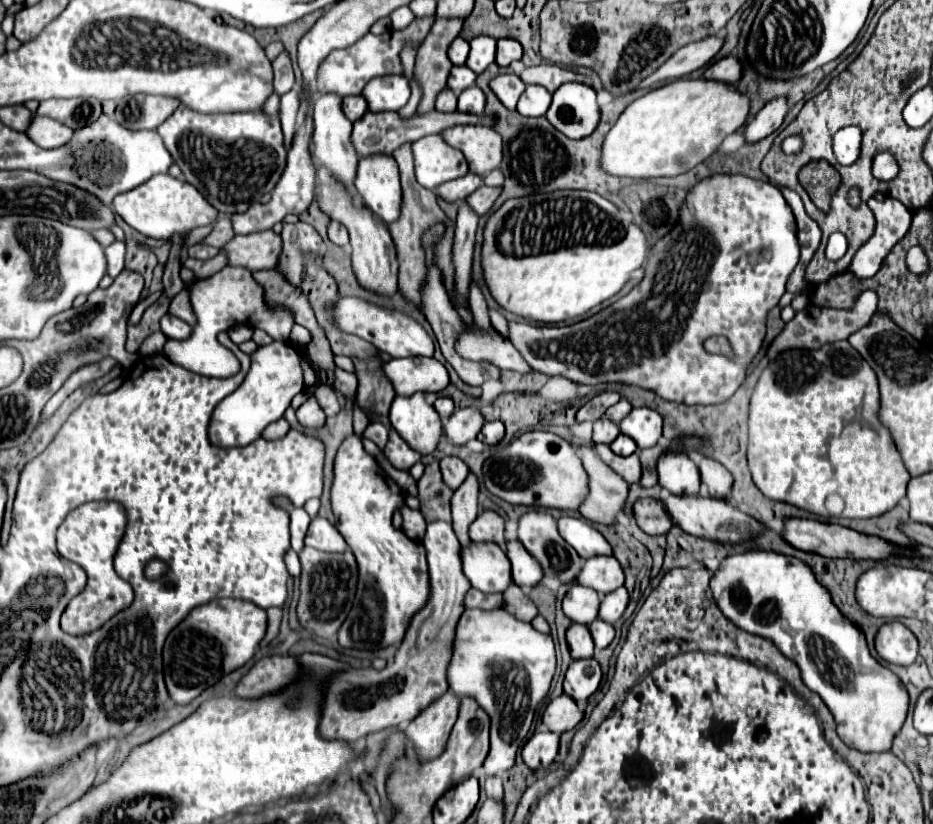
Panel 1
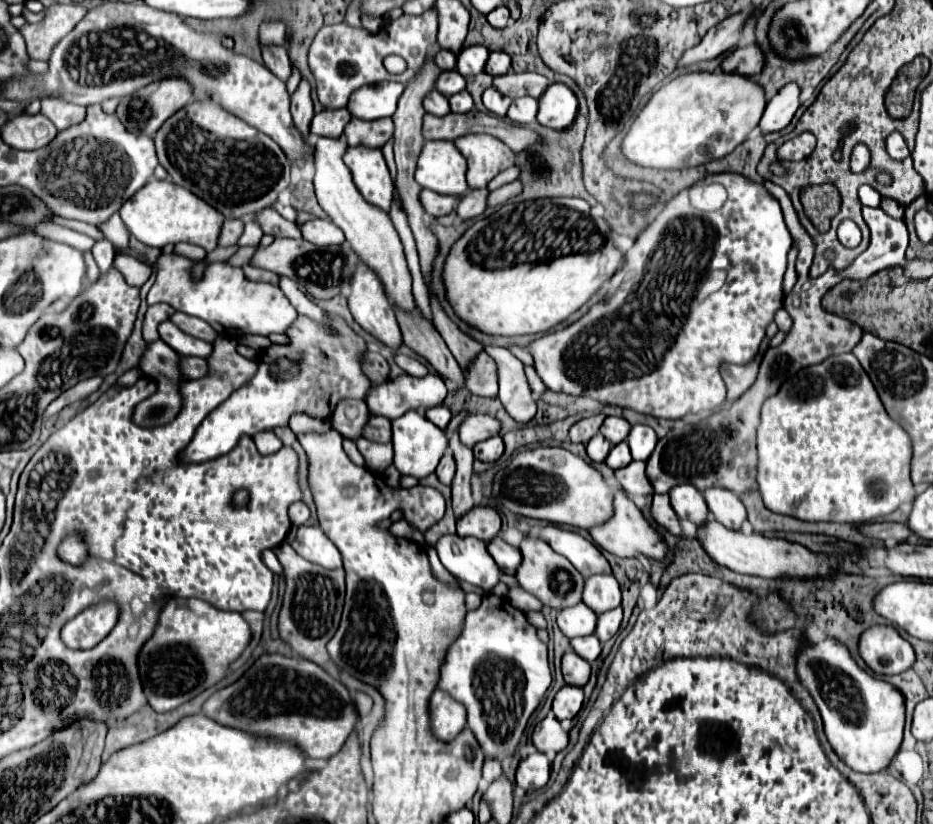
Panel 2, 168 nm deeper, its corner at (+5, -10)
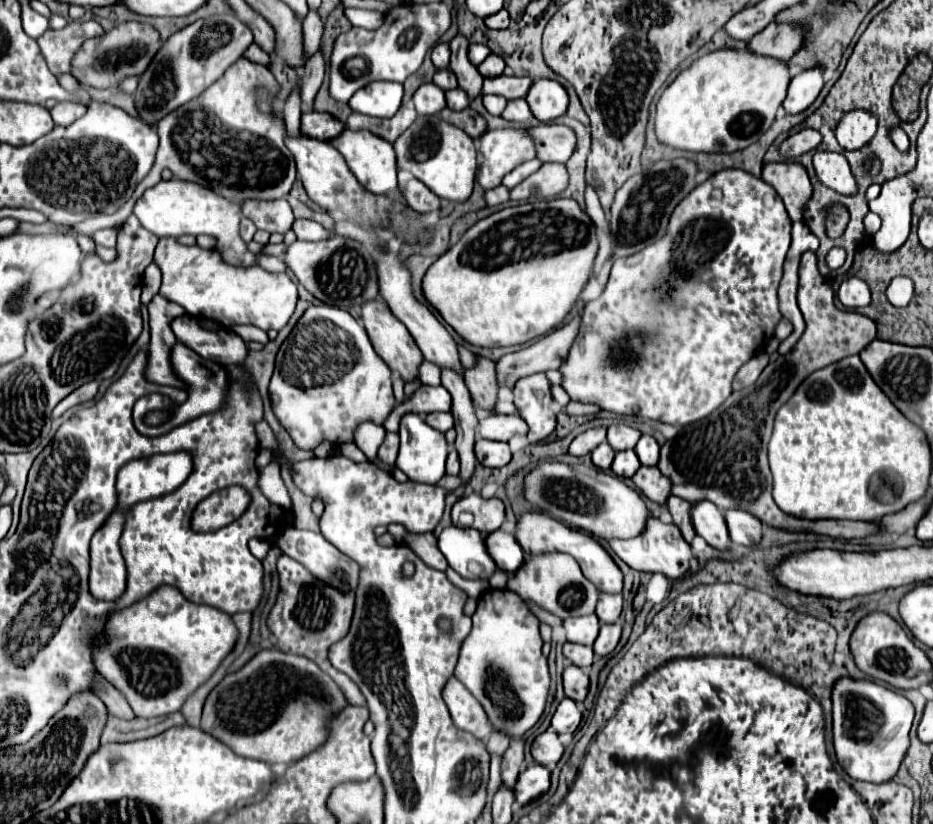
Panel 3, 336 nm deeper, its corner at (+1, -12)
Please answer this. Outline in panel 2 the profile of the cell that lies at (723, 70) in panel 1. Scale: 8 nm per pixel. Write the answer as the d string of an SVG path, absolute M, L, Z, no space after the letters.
M749 45L745 49L735 49L721 63L721 69L725 73L743 75L743 77L749 77L749 79L759 75L761 67L763 67L763 55L761 55L757 45Z

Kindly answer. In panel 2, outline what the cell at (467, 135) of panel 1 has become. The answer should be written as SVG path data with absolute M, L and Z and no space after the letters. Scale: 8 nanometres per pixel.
M463 135L453 141L467 159L467 185L483 189L501 171L515 163L513 151L491 135Z

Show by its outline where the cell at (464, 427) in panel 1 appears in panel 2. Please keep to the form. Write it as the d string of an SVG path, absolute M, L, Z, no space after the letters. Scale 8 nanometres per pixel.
M469 415L457 429L463 445L473 447L479 441L485 441L499 433L499 421L489 415Z

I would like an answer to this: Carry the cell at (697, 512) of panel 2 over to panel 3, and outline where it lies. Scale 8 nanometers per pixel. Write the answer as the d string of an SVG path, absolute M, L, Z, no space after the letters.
M709 501L695 503L691 509L691 519L697 535L701 535L711 547L719 551L729 551L727 523L723 521L723 511Z

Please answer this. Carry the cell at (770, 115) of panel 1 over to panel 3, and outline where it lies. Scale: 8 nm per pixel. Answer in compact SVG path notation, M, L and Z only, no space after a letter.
M807 69L791 79L783 107L787 113L805 111L823 89L823 69Z

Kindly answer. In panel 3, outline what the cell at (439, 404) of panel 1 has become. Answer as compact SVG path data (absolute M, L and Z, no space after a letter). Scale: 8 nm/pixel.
M429 413L425 417L425 423L431 425L433 429L445 433L445 431L449 431L453 427L453 415L451 413Z

